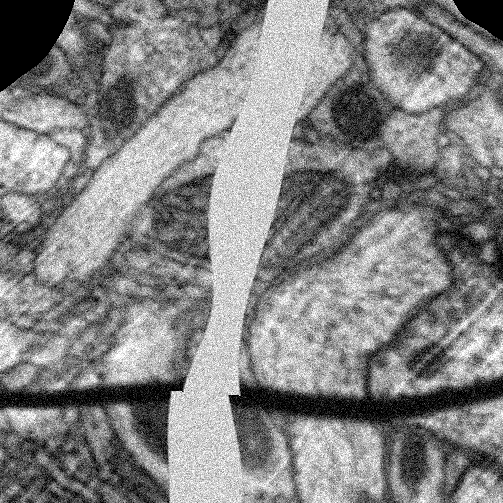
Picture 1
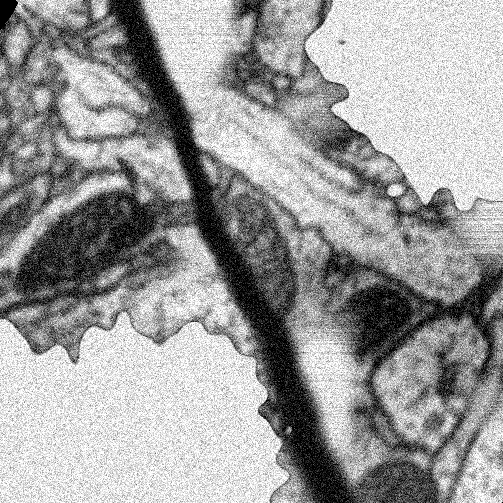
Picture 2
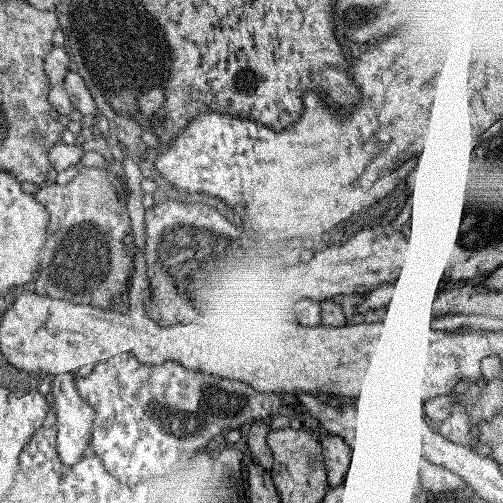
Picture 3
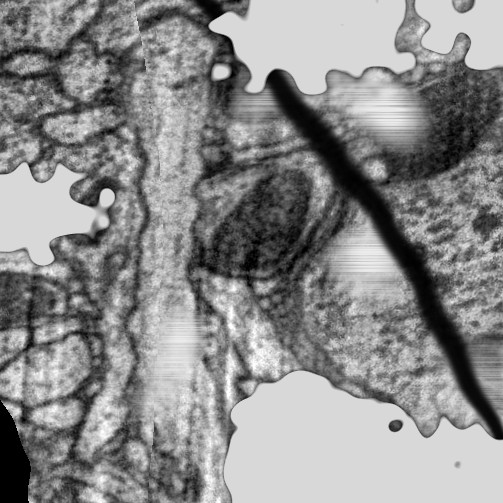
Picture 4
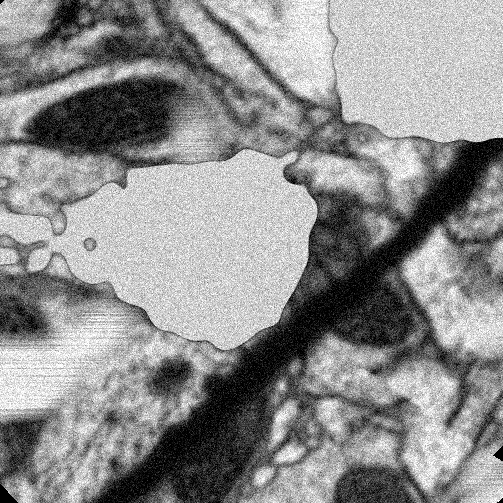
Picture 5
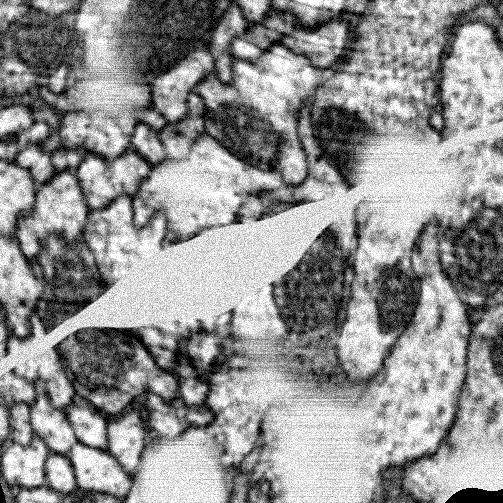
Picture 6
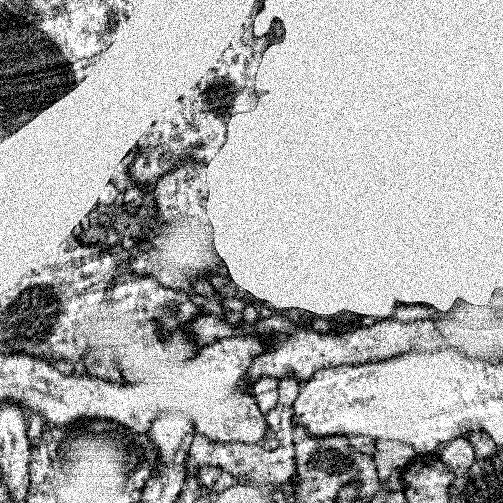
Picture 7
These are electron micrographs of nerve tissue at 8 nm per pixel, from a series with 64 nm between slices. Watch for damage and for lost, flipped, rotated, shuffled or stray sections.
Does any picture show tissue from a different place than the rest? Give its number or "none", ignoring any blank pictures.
6

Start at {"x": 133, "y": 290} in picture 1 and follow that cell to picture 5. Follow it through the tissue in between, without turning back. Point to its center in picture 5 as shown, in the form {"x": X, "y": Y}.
{"x": 319, "y": 116}

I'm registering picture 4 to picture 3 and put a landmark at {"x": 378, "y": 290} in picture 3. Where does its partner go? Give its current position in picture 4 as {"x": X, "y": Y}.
{"x": 244, "y": 377}

